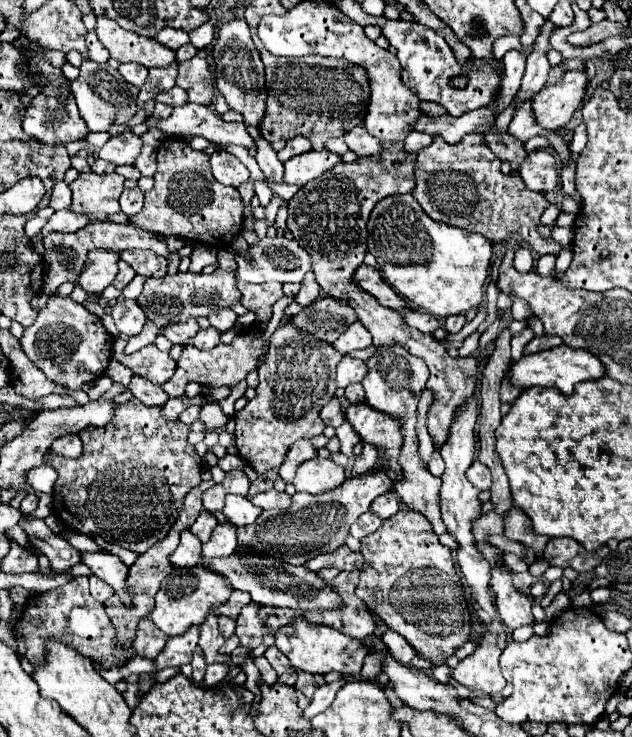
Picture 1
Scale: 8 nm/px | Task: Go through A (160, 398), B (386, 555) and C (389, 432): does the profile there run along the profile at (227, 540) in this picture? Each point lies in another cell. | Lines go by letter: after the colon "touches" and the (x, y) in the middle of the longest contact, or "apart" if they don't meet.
A: apart
B: apart
C: touches (237, 538)

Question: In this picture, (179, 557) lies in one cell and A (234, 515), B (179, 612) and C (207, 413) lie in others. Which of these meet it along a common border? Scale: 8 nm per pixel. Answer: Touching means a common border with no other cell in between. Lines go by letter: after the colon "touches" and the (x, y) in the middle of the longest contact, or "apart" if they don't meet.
A: apart
B: touches (186, 567)
C: apart

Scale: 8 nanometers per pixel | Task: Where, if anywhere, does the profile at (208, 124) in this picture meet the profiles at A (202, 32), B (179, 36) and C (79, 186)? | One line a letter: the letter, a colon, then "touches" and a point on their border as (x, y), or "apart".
A: apart
B: apart
C: apart

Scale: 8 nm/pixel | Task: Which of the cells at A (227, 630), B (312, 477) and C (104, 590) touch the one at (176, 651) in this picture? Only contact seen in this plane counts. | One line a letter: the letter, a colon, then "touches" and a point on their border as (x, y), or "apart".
A: apart
B: apart
C: apart

